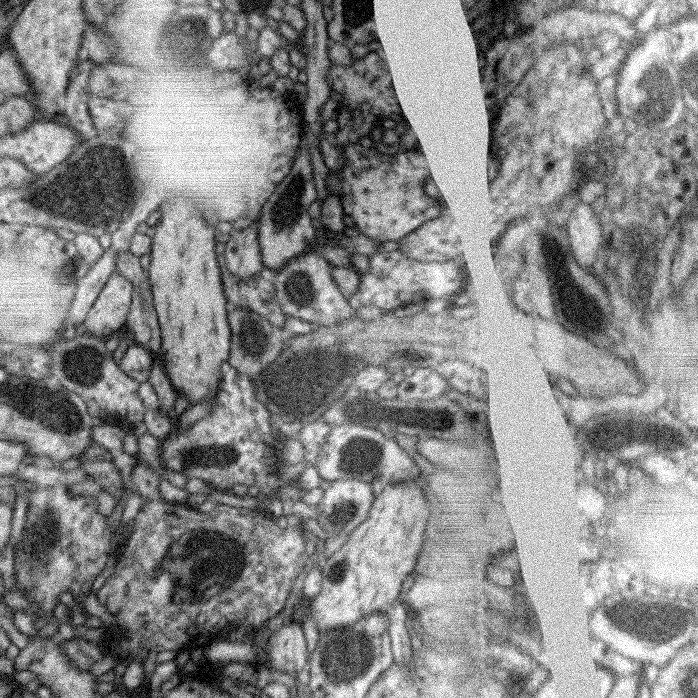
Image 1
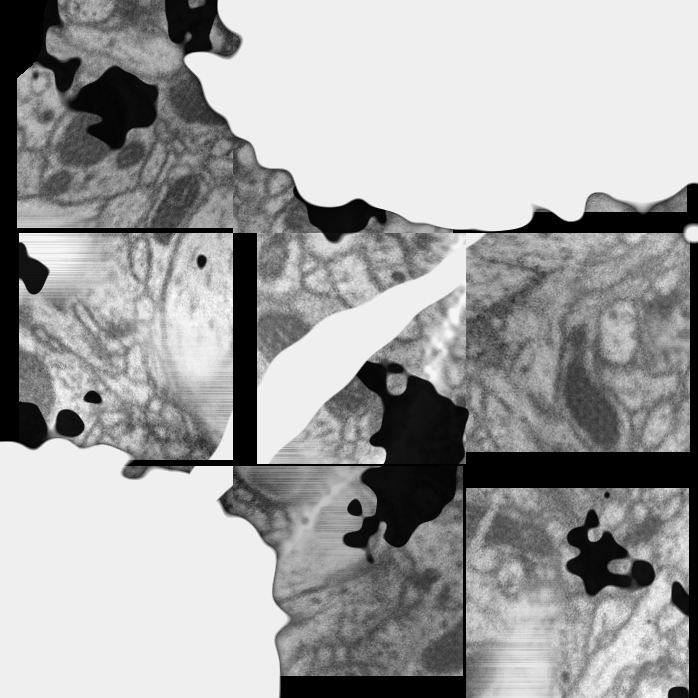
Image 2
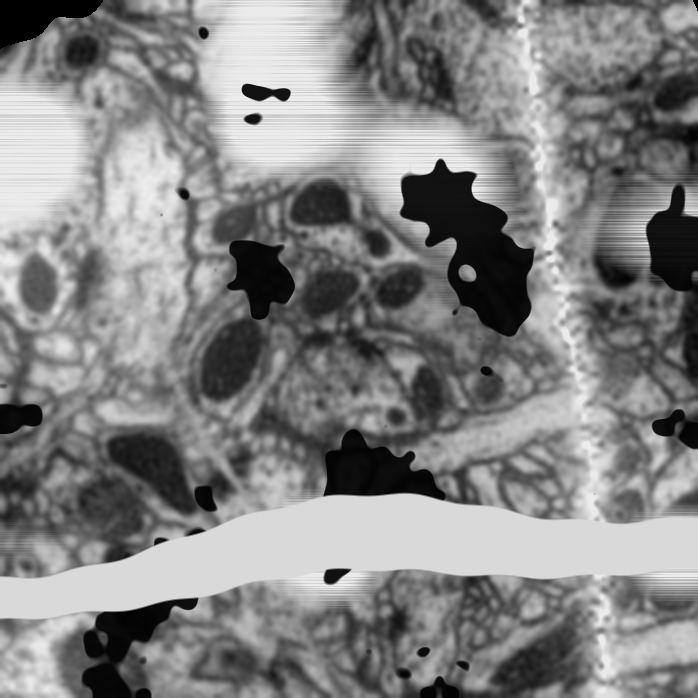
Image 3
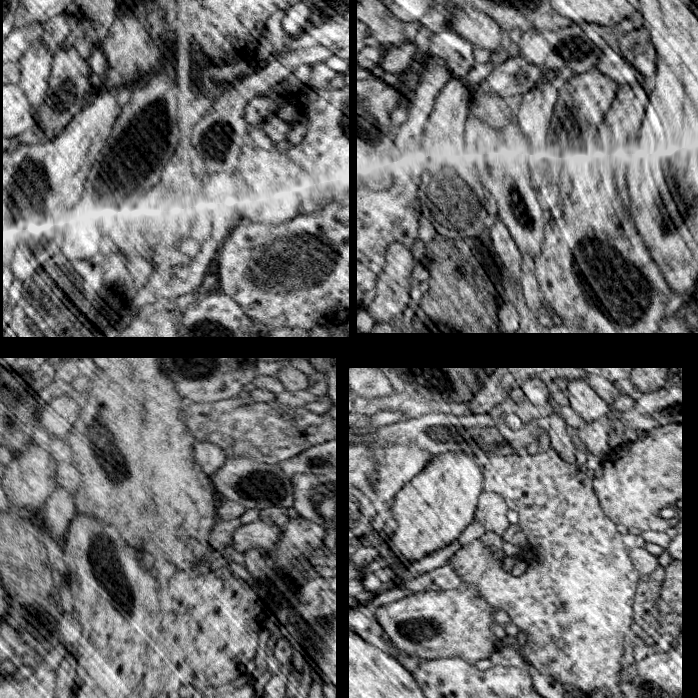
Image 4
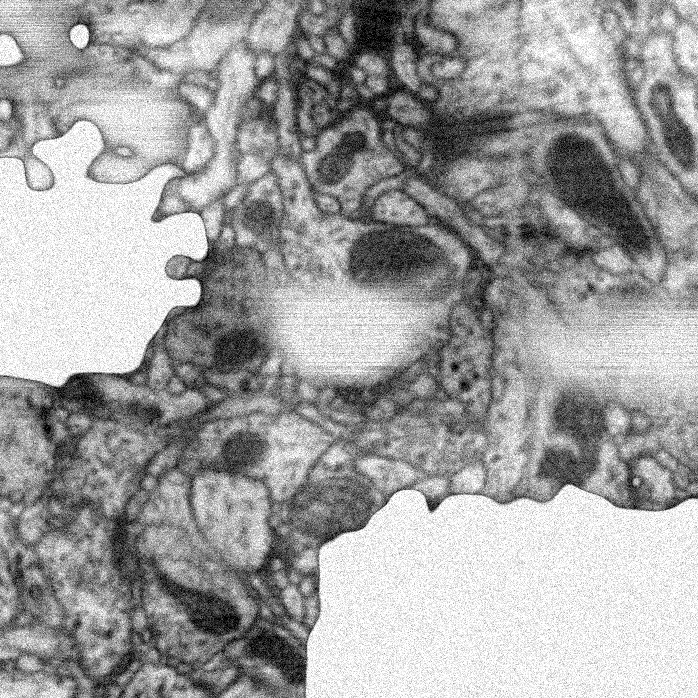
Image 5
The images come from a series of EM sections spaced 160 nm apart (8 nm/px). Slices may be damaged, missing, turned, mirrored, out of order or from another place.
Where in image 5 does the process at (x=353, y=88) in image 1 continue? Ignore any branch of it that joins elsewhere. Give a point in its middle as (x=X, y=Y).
(x=351, y=157)

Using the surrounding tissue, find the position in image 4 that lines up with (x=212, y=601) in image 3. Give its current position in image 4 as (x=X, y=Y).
(x=103, y=232)

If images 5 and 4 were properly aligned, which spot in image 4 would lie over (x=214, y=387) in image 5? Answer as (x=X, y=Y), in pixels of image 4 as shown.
(x=459, y=417)

